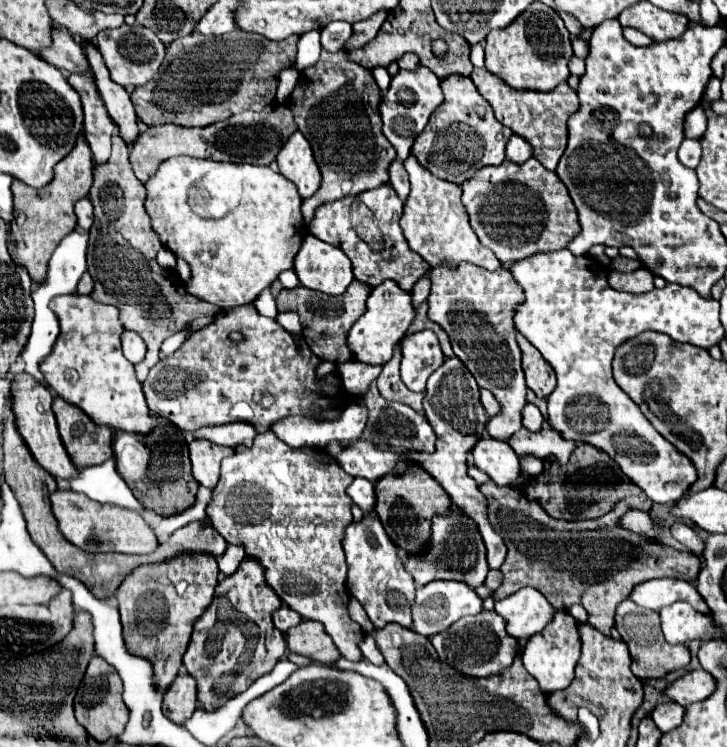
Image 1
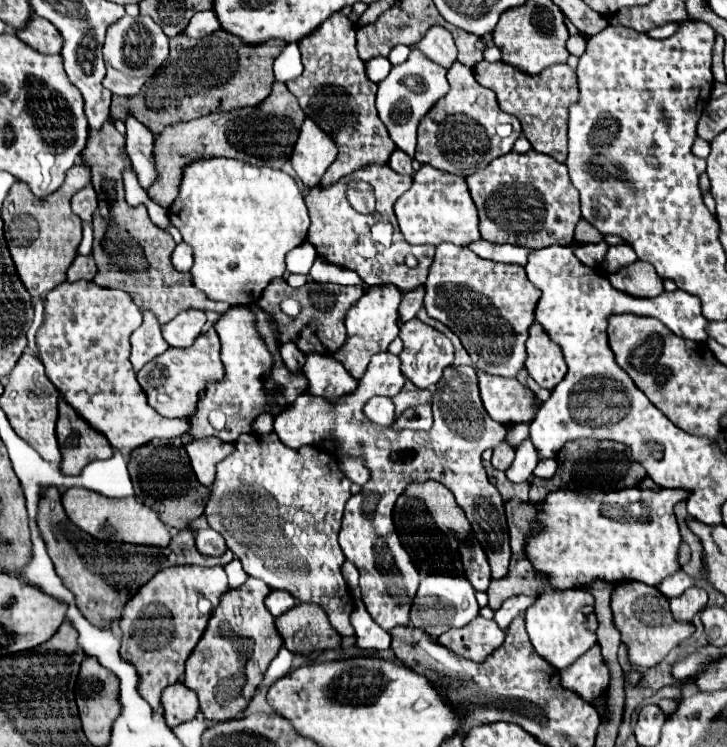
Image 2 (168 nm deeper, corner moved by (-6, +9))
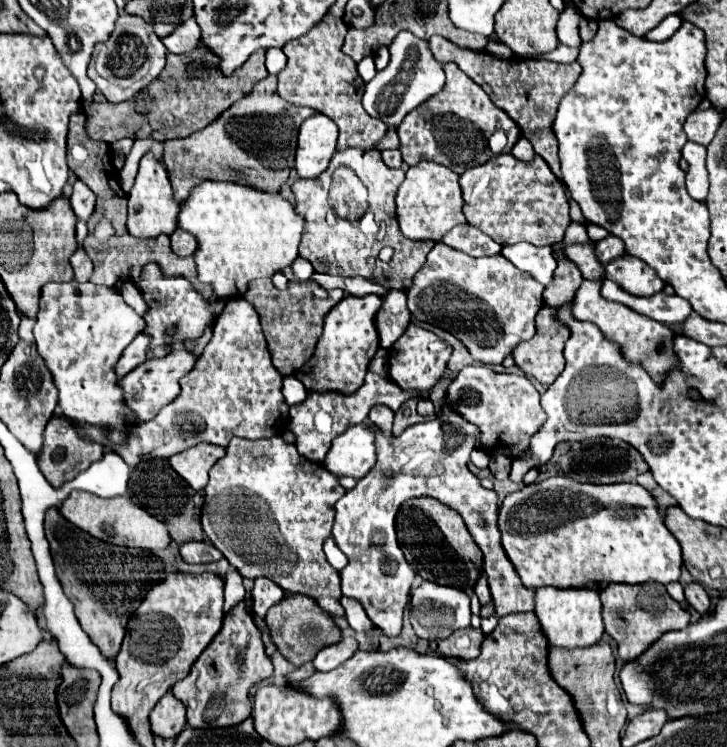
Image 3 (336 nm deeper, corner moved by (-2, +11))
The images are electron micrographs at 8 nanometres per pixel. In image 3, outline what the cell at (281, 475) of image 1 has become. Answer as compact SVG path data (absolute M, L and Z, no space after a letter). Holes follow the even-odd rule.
M280 436L262 440L232 438L226 448L226 456L212 466L204 492L204 532L224 558L240 572L240 576L250 580L260 576L270 578L286 594L310 596L330 616L344 616L344 608L340 604L340 572L328 564L322 550L334 524L334 504L346 492L338 484L338 476L330 474L322 464L300 456L294 444L286 444Z

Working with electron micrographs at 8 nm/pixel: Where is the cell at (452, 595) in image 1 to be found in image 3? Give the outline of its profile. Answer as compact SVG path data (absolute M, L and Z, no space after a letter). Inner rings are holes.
M422 582L416 590L412 590L412 606L410 606L410 622L414 632L428 642L436 638L446 638L454 630L470 626L470 598L458 590L448 586L438 586L434 582Z

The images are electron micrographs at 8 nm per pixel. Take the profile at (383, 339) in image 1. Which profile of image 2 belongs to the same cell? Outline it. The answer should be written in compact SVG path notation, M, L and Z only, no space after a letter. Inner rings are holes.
M372 286L364 292L364 296L348 310L346 314L346 330L348 330L348 338L346 344L342 346L342 350L338 350L334 354L336 360L340 360L346 370L360 380L362 374L366 372L366 366L370 364L370 358L378 352L386 352L388 344L398 336L400 332L400 322L398 322L398 306L402 302L402 290L398 290L396 286Z

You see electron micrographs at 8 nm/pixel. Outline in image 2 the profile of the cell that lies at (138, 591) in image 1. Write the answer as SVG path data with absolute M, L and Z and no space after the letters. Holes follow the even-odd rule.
M174 566L158 572L150 582L146 582L146 586L142 586L142 590L138 590L138 594L134 594L134 598L130 598L130 602L126 602L120 620L120 656L138 668L138 692L154 708L154 712L162 710L162 690L182 680L184 662L206 628L208 618L196 608L196 594L204 594L214 606L218 606L218 600L226 590L228 578L222 566Z

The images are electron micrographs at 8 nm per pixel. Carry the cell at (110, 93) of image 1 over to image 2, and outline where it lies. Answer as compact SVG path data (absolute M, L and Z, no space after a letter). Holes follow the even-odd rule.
M128 116L126 118L126 138L128 138L126 152L132 160L140 186L146 190L156 178L154 158L152 158L154 134L150 134L150 130L146 130L146 126L142 126L134 116Z

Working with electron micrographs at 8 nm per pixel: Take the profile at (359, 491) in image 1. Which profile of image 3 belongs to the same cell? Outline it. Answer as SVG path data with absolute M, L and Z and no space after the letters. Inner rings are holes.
M354 424L332 440L324 466L336 476L352 476L360 480L376 464L374 430L368 424Z

